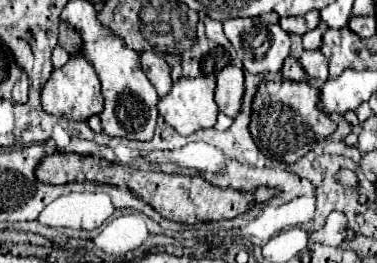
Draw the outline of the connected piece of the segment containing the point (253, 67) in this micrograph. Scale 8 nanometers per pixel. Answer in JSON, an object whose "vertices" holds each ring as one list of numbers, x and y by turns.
{"vertices":[[231,18,223,22,223,32,237,50,245,70,251,74,265,74,265,72,279,72,283,60,289,56,289,34,279,24,265,24,261,18]]}

